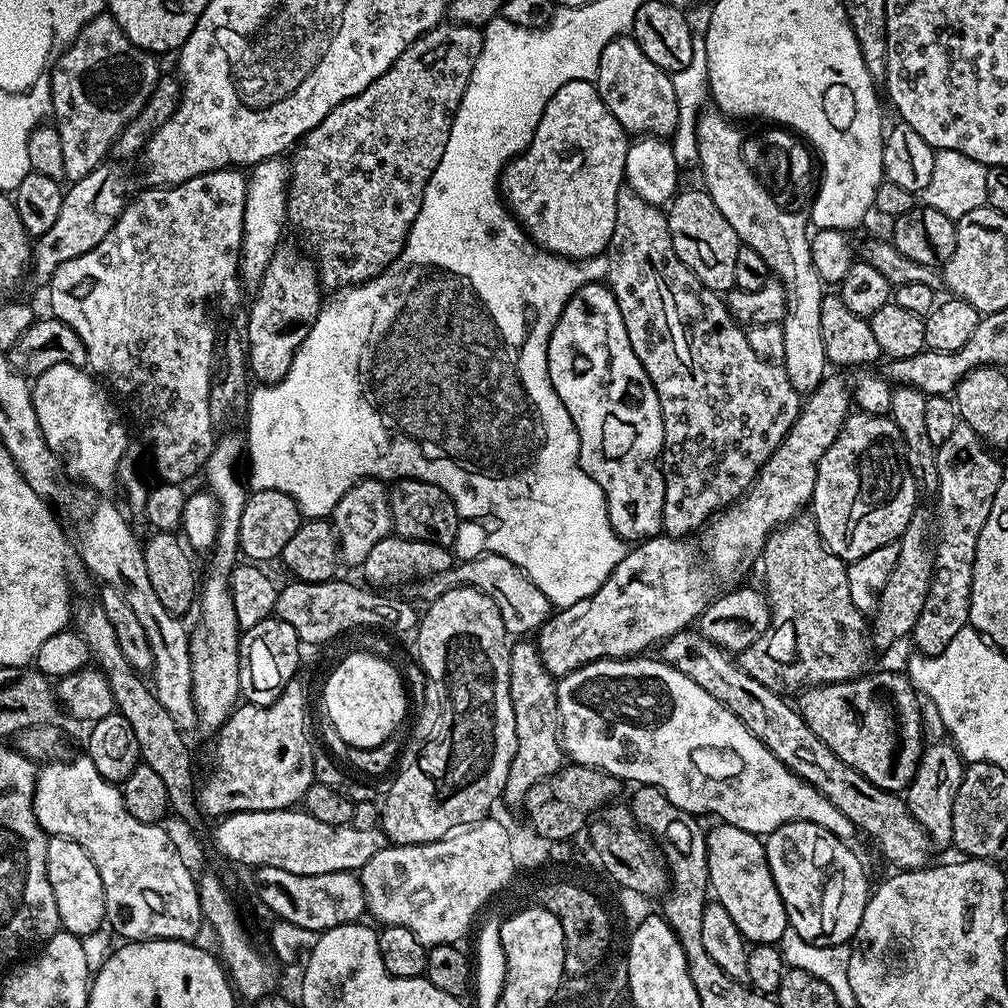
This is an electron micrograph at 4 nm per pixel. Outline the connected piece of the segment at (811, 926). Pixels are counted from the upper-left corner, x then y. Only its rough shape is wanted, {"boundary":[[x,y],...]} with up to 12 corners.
{"boundary":[[805,820],[765,839],[789,927],[849,943],[868,905],[847,841]]}

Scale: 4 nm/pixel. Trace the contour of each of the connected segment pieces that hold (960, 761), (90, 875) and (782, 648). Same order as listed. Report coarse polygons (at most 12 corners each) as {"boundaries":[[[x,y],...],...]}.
{"boundaries":[[[929,743],[906,789],[910,814],[937,849],[954,834],[966,761]],[[49,836],[46,874],[63,931],[105,927],[98,866],[78,842]],[[811,515],[762,560],[780,597],[740,667],[781,694],[867,669],[848,564]]]}

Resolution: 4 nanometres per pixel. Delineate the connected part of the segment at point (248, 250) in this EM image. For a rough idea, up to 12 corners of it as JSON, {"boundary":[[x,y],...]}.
{"boundary":[[251,165],[242,218],[240,279],[260,287],[281,247],[290,168]]}

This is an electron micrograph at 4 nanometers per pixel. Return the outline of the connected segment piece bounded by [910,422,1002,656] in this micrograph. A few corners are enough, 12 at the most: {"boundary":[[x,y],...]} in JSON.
{"boundary":[[963,422],[936,449],[936,565],[910,633],[969,627],[978,534],[1002,465]]}

